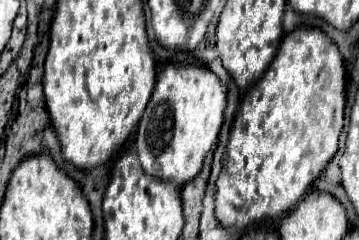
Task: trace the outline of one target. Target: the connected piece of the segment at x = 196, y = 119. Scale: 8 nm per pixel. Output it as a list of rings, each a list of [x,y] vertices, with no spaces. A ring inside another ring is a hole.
[[[166,63],[158,73],[154,93],[146,105],[146,111],[140,119],[136,133],[136,151],[140,157],[140,165],[144,167],[144,173],[176,183],[176,187],[182,187],[184,183],[194,179],[200,173],[204,157],[218,143],[224,107],[226,107],[226,87],[206,65],[200,67],[188,63]]]

